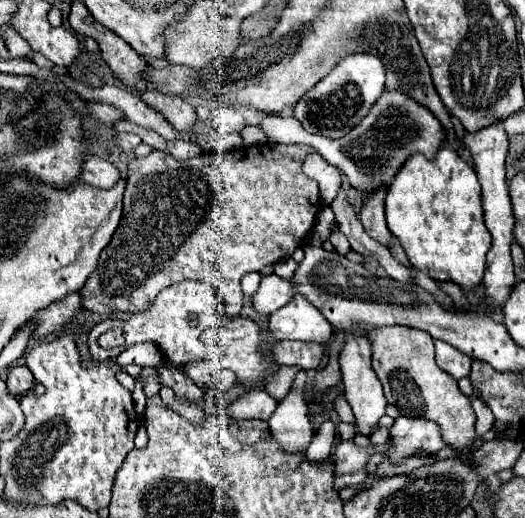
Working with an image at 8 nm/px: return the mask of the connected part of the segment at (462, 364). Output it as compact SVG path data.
M435 340L435 356L437 356L437 366L441 370L445 370L447 374L451 374L455 380L461 380L461 378L469 376L473 360L467 354L449 346L447 342Z

